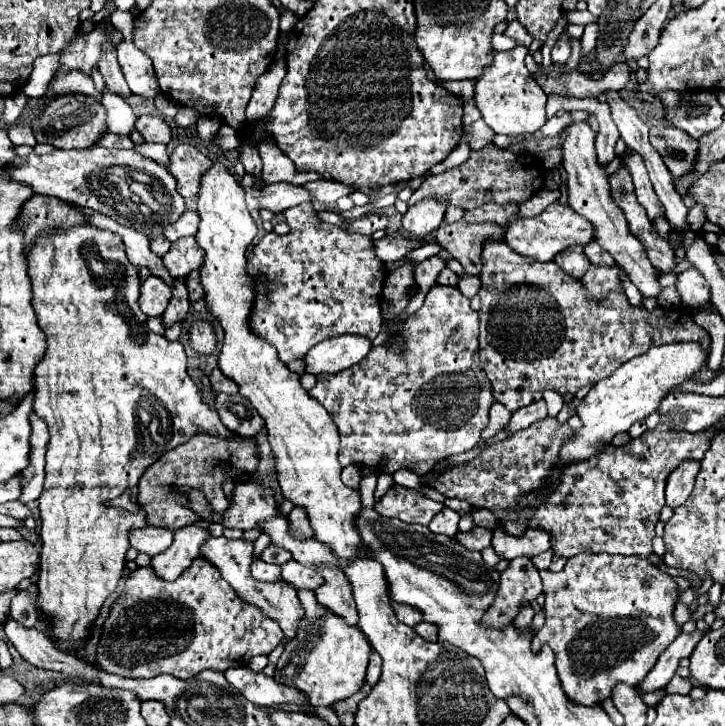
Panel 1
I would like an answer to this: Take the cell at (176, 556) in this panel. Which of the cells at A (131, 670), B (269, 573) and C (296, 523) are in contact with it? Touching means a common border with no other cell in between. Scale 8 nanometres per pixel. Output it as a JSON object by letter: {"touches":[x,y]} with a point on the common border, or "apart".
{"A":{"touches":[178,576]},"B":"apart","C":"apart"}

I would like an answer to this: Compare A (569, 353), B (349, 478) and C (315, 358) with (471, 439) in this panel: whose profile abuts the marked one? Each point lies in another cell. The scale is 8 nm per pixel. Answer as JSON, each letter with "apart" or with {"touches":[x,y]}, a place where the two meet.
{"A":{"touches":[479,359]},"B":{"touches":[353,464]},"C":{"touches":[347,367]}}

